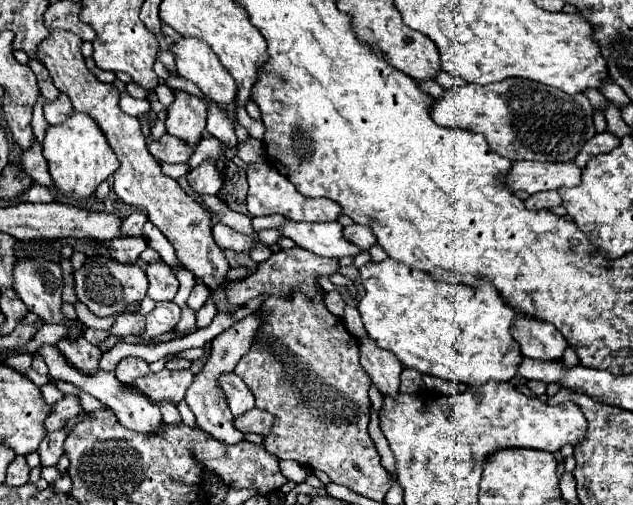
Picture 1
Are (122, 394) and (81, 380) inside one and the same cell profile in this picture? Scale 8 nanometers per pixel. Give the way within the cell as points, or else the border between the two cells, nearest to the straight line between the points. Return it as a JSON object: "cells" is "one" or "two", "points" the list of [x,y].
{"cells":"one","points":[[101,386]]}

